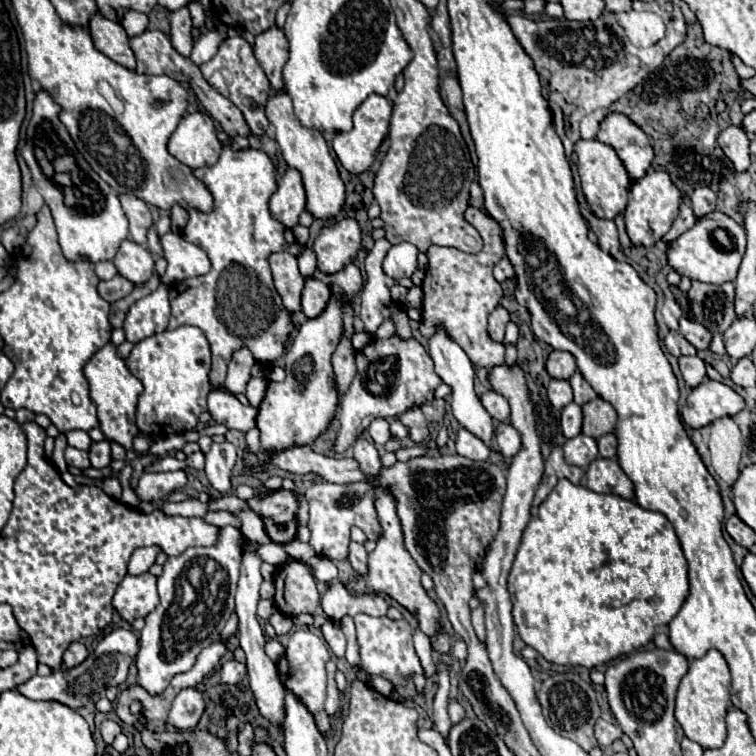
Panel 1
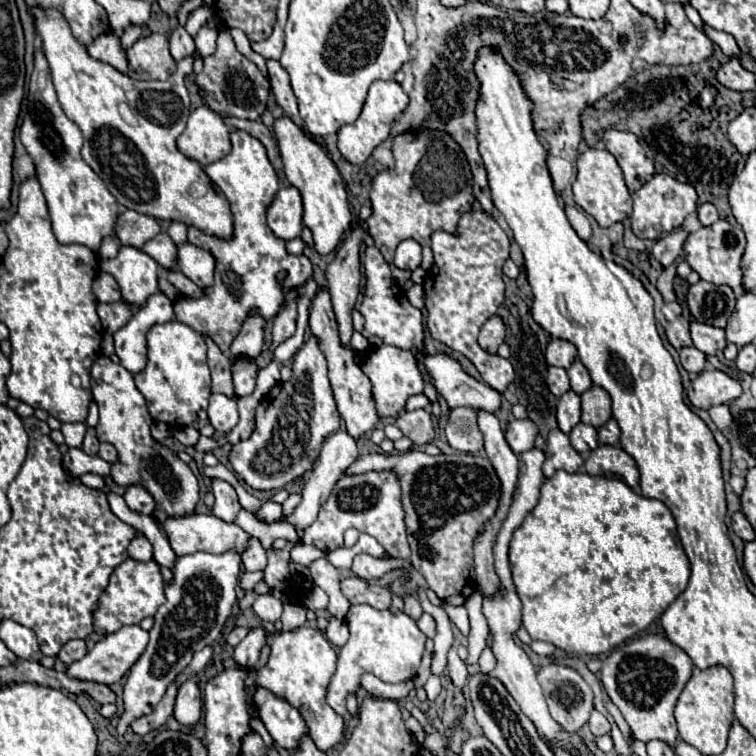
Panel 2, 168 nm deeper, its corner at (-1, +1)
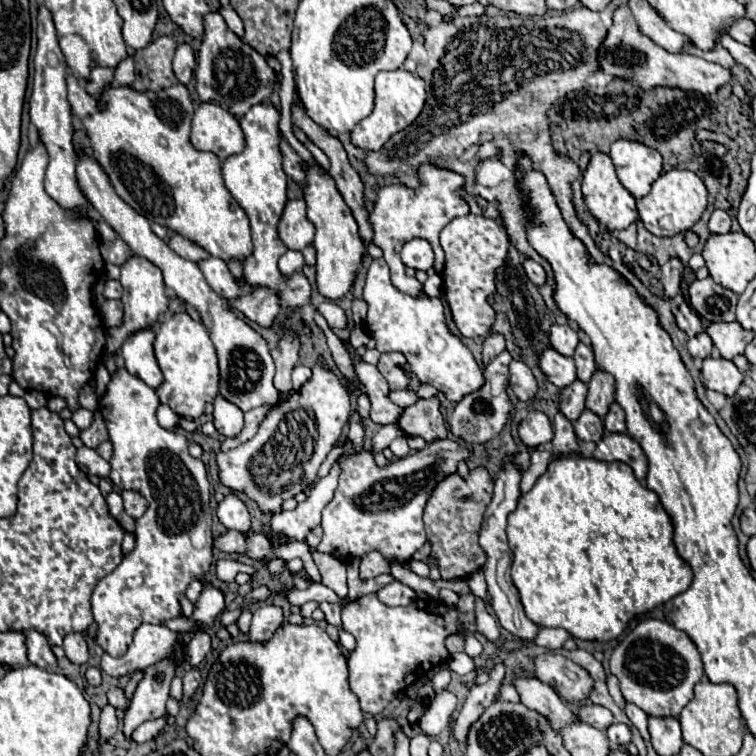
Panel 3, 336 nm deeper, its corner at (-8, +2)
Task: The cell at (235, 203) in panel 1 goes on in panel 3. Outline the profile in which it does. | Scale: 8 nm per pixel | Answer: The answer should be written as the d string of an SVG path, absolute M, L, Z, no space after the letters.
M258 104L240 118L240 126L246 138L246 148L240 154L230 156L222 162L222 176L226 188L234 188L236 202L244 208L250 218L252 228L252 244L254 250L250 256L242 260L244 282L252 288L264 286L278 292L282 308L298 308L300 304L310 304L312 286L302 272L292 276L284 276L278 268L278 258L286 252L286 246L278 238L276 226L282 216L282 208L286 204L286 174L282 170L282 156L278 150L280 134L278 134L280 114L272 104Z

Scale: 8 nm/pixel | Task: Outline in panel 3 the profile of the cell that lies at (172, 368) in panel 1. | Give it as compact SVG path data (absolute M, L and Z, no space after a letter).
M186 312L176 314L172 320L158 326L154 354L164 374L164 382L156 388L160 402L170 406L172 412L182 418L200 418L204 414L204 406L208 402L214 402L220 380L218 358L206 328L194 322Z

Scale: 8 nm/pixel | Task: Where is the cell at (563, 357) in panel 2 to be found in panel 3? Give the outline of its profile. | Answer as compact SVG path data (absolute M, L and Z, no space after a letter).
M554 324L550 328L550 344L562 356L572 356L578 342L580 342L578 332L574 328L570 328L568 324Z

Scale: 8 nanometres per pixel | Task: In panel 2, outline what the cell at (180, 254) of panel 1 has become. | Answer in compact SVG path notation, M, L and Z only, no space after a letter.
M191 243L179 245L179 271L189 277L193 283L199 287L209 287L213 285L213 269L215 269L215 259L209 251L195 247Z

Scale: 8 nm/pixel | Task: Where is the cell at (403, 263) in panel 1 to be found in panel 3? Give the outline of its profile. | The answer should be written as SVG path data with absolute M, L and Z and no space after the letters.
M414 238L402 248L402 262L414 270L430 270L434 264L434 252L422 238Z

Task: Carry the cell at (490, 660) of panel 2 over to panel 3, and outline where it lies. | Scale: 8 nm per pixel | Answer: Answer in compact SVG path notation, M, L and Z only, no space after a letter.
M498 662L494 664L492 672L490 672L490 680L486 684L480 684L480 686L474 686L458 714L458 718L452 722L452 736L458 740L458 742L466 742L468 738L468 730L470 726L482 716L482 712L494 702L496 698L496 692L502 684L502 678L504 678L504 664Z

